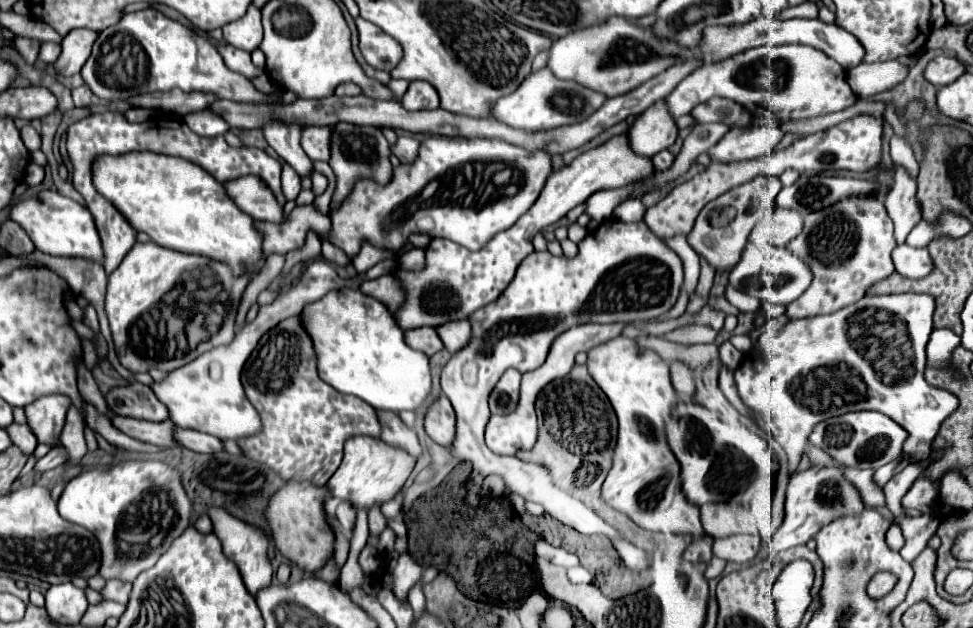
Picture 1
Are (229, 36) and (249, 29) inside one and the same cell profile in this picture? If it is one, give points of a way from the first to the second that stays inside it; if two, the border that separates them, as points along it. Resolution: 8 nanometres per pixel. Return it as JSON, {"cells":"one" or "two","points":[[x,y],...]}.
{"cells":"one","points":[[239,33]]}

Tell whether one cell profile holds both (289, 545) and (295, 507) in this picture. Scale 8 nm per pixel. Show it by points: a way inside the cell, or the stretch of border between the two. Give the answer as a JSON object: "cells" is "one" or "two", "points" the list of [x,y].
{"cells":"one","points":[[298,530]]}

